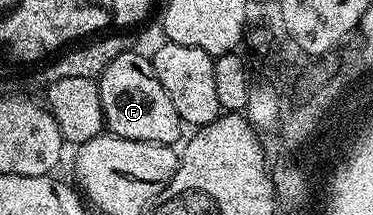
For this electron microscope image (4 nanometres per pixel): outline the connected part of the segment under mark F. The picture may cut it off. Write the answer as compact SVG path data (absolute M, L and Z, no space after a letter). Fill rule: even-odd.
M129 50L118 54L110 66L98 77L100 93L102 94L102 114L107 131L118 138L130 138L134 142L158 142L159 144L179 145L182 121L178 110L174 110L174 102L166 95L162 82L158 82L158 74L154 74L154 66L147 55Z

